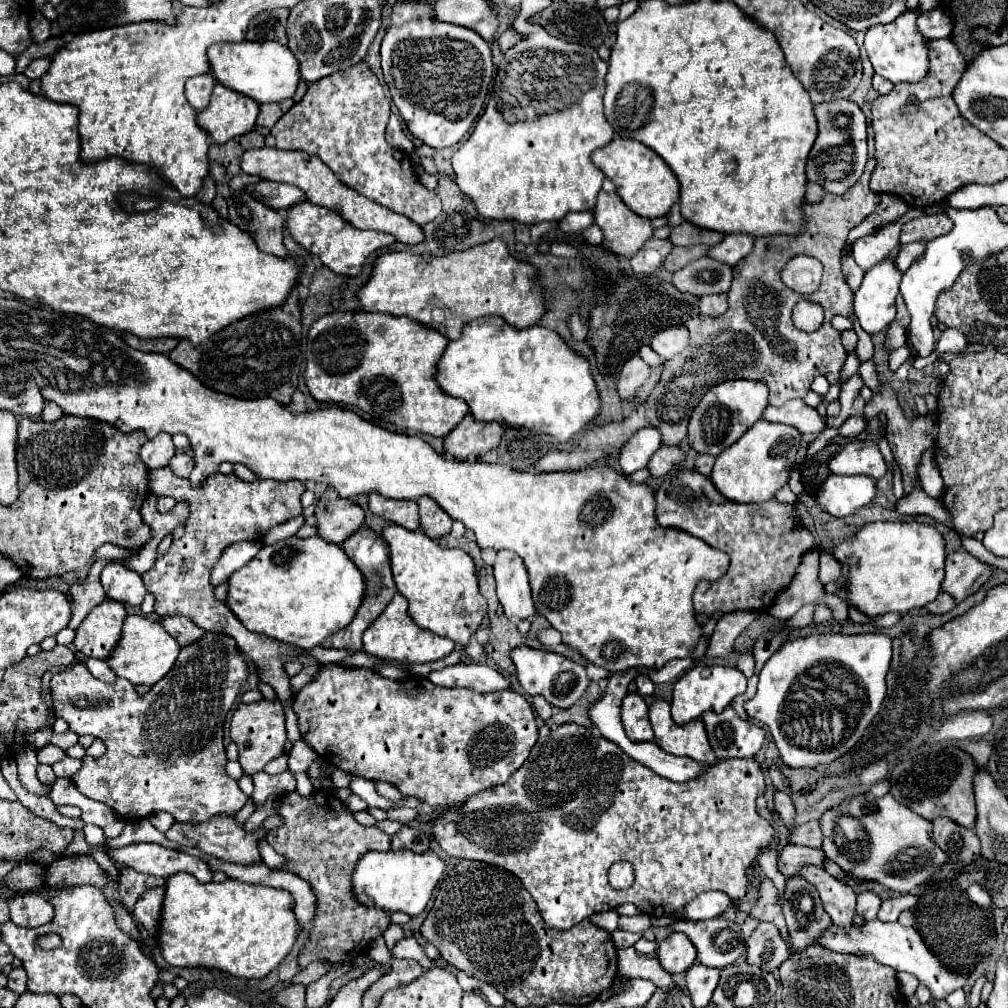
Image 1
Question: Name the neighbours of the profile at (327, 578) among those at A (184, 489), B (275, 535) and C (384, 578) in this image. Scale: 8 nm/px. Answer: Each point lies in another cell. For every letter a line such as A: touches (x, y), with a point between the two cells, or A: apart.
A: touches (258, 632)
B: touches (279, 541)
C: touches (363, 595)

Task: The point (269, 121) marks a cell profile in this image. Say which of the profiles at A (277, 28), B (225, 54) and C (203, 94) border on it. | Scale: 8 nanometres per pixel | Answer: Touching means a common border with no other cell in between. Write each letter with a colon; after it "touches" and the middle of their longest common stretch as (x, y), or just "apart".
A: apart
B: touches (276, 102)
C: apart

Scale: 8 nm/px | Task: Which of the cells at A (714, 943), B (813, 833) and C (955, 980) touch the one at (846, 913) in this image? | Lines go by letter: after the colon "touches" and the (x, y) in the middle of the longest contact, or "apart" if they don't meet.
A: apart
B: apart
C: touches (837, 927)

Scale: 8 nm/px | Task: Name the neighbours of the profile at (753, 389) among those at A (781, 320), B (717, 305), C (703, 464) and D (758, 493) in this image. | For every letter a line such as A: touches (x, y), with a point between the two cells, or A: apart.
A: touches (723, 381)
B: apart
C: touches (705, 454)
D: touches (740, 438)

